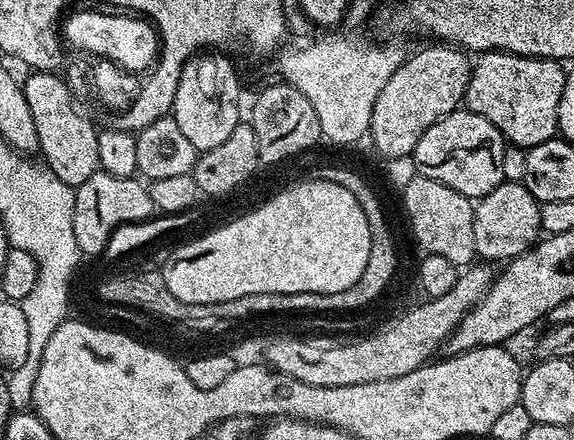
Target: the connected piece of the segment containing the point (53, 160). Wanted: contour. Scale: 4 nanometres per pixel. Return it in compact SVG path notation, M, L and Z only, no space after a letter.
M30 72L23 88L31 119L35 119L35 135L39 135L40 160L52 171L55 179L74 187L87 183L99 172L99 129L73 100L73 92L64 76L56 72Z

